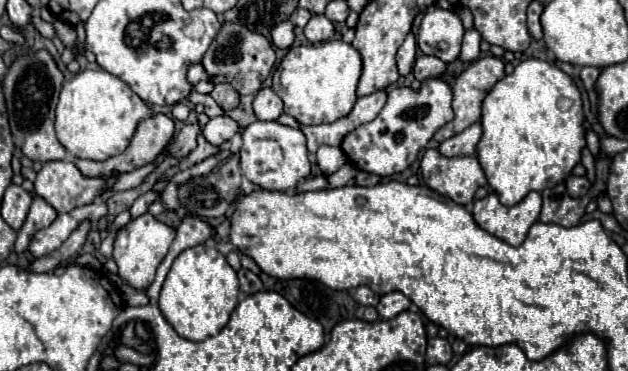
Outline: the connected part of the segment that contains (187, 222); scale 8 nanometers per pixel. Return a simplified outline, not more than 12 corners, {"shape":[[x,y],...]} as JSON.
{"shape":[[186,214],[176,238],[154,282],[144,290],[150,304],[158,302],[158,292],[174,258],[190,246],[206,242],[216,234],[208,222]]}

